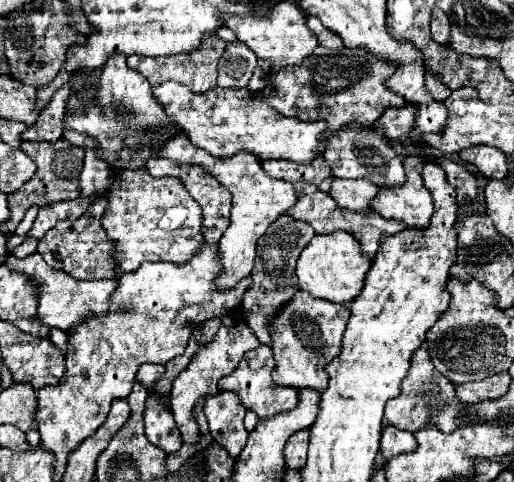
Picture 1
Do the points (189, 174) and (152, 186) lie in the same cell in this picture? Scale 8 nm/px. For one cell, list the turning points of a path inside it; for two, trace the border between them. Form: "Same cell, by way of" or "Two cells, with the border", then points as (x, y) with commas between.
Two cells, with the border (145, 169), (153, 177), (173, 176), (181, 180), (181, 183), (187, 188), (189, 195), (199, 203), (202, 209), (202, 232), (206, 242)

